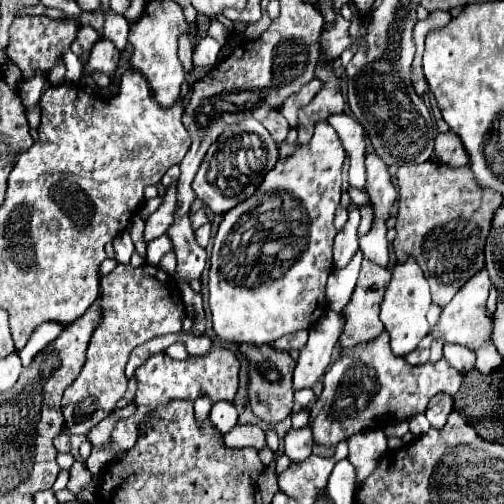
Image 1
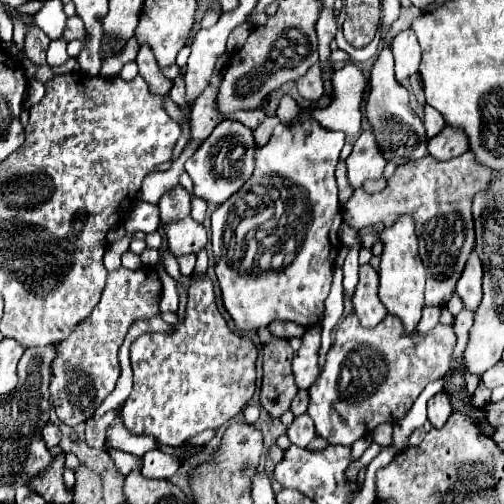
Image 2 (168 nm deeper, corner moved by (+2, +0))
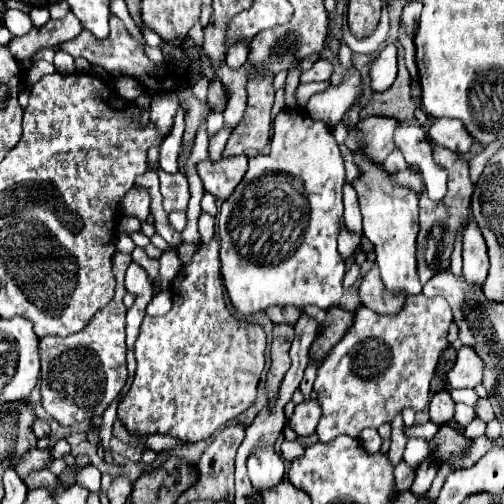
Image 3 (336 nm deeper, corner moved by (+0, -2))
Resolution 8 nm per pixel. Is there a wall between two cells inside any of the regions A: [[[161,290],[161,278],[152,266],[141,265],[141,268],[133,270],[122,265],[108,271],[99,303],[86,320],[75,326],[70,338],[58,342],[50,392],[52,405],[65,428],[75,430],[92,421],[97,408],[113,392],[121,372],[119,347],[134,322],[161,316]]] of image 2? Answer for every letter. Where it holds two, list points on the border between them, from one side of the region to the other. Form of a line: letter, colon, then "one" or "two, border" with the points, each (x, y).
A: one

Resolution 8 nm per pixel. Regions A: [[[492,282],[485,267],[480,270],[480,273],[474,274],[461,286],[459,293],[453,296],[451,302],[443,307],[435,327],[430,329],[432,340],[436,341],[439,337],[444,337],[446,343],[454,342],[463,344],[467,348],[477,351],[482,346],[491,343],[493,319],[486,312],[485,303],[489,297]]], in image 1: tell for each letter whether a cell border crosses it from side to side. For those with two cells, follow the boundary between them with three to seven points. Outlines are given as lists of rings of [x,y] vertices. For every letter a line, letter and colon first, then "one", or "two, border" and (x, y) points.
A: one

